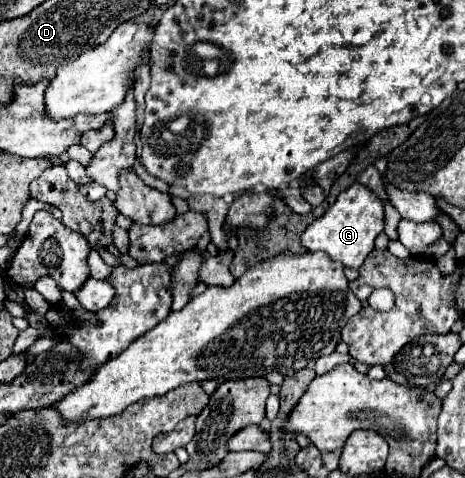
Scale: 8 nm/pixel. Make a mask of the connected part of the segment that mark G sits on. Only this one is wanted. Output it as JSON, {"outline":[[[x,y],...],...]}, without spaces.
{"outline":[[[353,183],[347,191],[339,193],[337,201],[325,211],[323,217],[313,221],[301,235],[301,243],[307,251],[323,251],[333,261],[343,263],[349,269],[359,269],[367,255],[373,251],[375,237],[383,231],[383,203],[365,185]]]}

